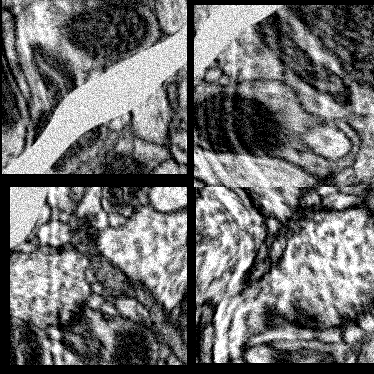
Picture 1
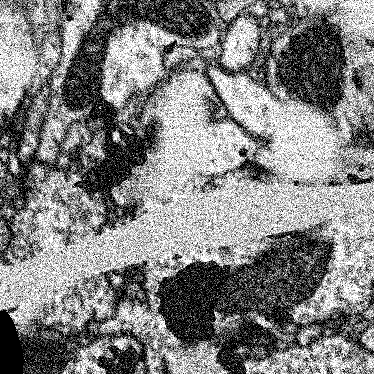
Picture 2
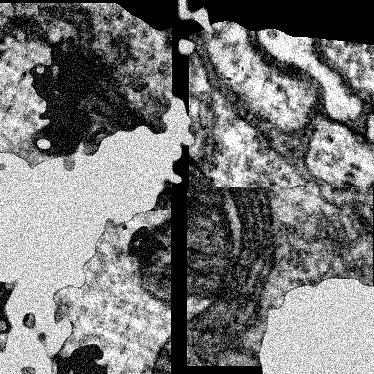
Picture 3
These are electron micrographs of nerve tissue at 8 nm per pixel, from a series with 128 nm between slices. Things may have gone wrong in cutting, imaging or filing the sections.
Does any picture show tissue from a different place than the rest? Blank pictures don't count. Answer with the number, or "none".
3

